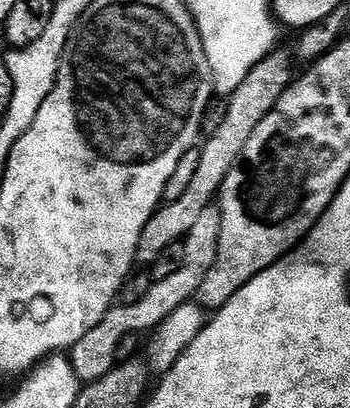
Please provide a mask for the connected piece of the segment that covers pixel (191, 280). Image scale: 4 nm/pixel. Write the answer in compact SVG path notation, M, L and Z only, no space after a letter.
M213 205L206 208L206 212L202 212L194 228L190 228L190 232L185 236L182 243L182 249L185 250L184 258L182 254L176 270L170 272L170 276L156 278L150 292L146 292L142 300L137 300L134 304L113 305L112 309L106 312L106 316L102 316L102 320L98 320L98 324L94 324L94 328L90 328L90 332L86 332L86 336L82 336L82 340L78 340L78 344L72 346L70 351L72 371L81 383L102 380L106 372L117 366L118 344L122 344L122 339L126 336L147 335L161 326L166 316L170 316L170 312L178 312L182 304L193 301L199 295L202 280L206 280L210 268L214 268L214 256L218 256L218 240L221 236L222 216L219 209Z

